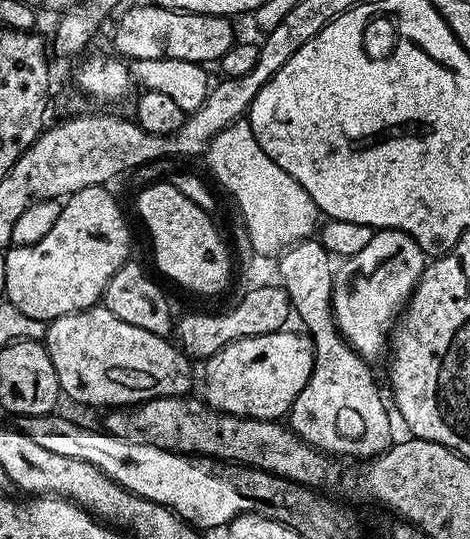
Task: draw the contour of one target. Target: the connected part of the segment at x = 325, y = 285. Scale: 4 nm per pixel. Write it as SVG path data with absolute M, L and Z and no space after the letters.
M309 239L284 250L279 261L279 284L283 285L292 313L300 316L315 349L315 369L292 405L290 427L309 445L332 455L349 453L352 457L371 459L383 453L394 441L392 421L368 366L371 364L352 348L336 325L332 313L333 255L319 239Z

